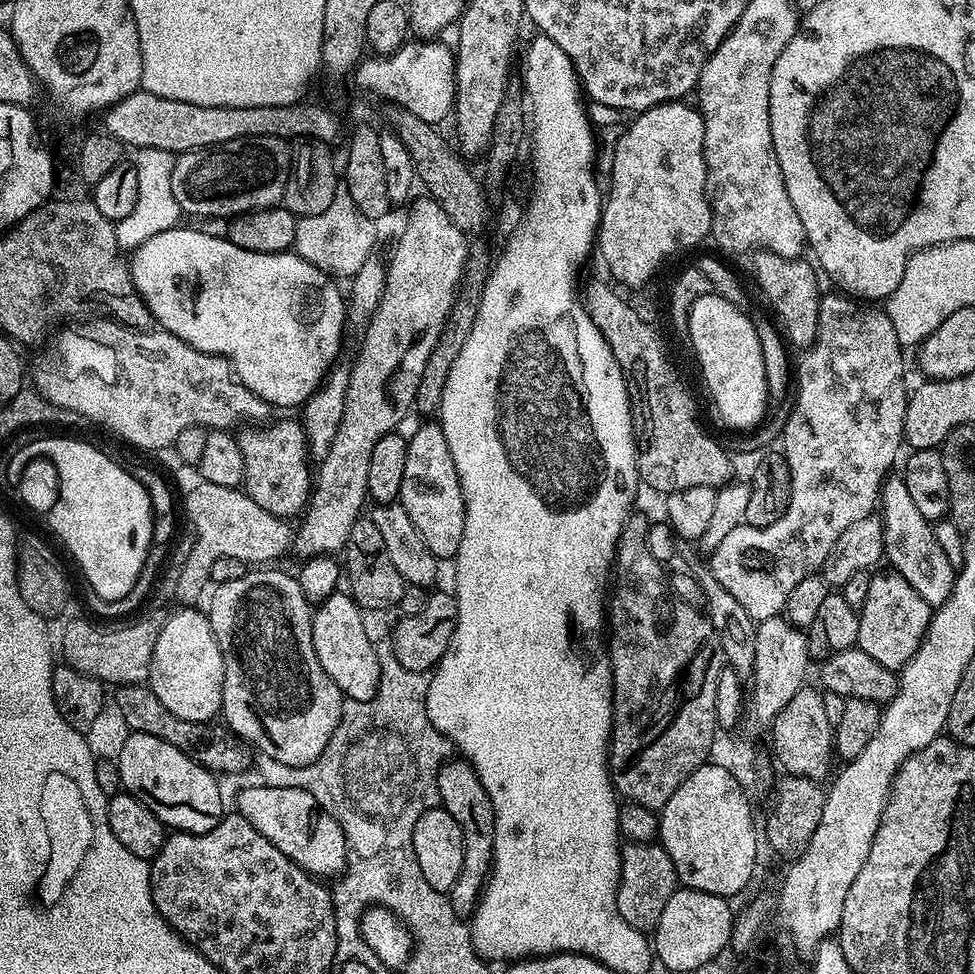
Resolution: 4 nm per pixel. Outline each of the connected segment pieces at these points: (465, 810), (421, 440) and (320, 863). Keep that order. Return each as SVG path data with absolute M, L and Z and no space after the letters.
M463 758L455 759L445 759L438 770L440 807L451 814L462 830L462 870L458 870L458 878L454 878L454 886L446 895L453 910L461 918L468 918L475 913L492 870L494 806L490 802L490 794L486 794L486 786L482 786L471 764Z
M432 422L422 425L407 441L406 471L402 473L398 503L410 514L410 522L418 526L418 534L422 534L437 560L451 561L466 530L466 510L458 470L454 470L454 458L450 458L450 446L446 446L446 434L439 423Z
M253 782L249 788L244 788L237 794L235 811L242 818L246 818L246 822L250 822L250 826L254 826L254 830L258 830L258 834L262 834L262 838L266 838L274 846L278 846L278 850L282 850L282 854L286 854L286 858L293 860L295 864L300 867L302 871L307 872L309 876L315 876L317 878L328 878L324 876L339 877L348 866L348 843L344 837L342 826L306 790L298 790L297 788L283 788L282 786L266 786L265 784L259 782Z

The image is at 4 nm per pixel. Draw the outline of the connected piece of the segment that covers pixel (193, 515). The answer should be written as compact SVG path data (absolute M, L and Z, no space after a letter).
M196 482L196 485L189 490L188 497L182 500L182 512L183 515L184 512L188 515L192 522L192 532L197 536L194 548L186 556L186 563L182 567L182 573L176 587L175 601L183 607L195 607L200 602L198 600L202 594L207 593L211 583L210 569L218 558L234 556L247 564L254 564L254 562L270 564L287 551L290 552L294 544L294 530L289 526L291 523L283 517L270 514L270 510L262 510L262 506L258 506L258 502L251 500L248 493L240 488L227 488L226 486Z

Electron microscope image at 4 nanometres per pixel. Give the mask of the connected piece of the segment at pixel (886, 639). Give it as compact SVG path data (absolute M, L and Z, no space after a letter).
M891 570L877 571L870 582L870 594L866 594L866 602L859 609L860 614L860 638L858 647L874 662L882 662L882 666L893 670L899 670L908 663L908 659L918 650L918 646L924 640L928 624L932 621L933 609L902 578Z

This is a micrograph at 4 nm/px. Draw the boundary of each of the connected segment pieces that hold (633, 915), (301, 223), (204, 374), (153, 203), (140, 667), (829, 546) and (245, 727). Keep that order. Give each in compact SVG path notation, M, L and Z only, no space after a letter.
M628 842L621 847L620 878L616 905L618 912L630 926L643 933L653 931L667 902L679 887L677 872L663 845L656 842Z
M340 190L334 202L330 202L322 214L310 214L297 219L294 251L333 278L351 278L358 274L358 270L362 270L362 266L366 266L366 262L377 251L376 228L377 221L366 218L366 214L354 206L348 191Z
M92 318L87 322L77 323L75 326L68 326L63 329L64 333L56 340L56 345L52 348L52 356L44 356L36 364L36 369L31 369L30 380L34 383L35 391L39 392L54 406L64 408L72 413L73 417L80 418L85 416L88 420L97 420L100 424L105 424L112 432L117 432L128 444L133 444L136 448L168 448L171 449L176 443L178 434L190 426L200 426L209 430L232 430L235 424L244 426L256 425L264 426L273 419L274 409L271 404L267 404L262 398L258 398L251 390L245 386L241 380L237 380L235 372L232 370L231 360L224 356L211 356L205 352L194 350L182 338L163 330L137 330L134 328L125 328L122 324L115 321L109 321L102 318Z
M142 148L135 156L134 163L138 170L138 202L134 205L130 218L115 221L116 237L121 250L140 248L147 240L154 238L154 234L162 234L177 227L182 219L178 198L174 198L174 190L170 190L170 178L174 174L173 153Z
M159 617L156 618L144 618L114 630L98 628L86 620L72 620L62 634L63 661L104 684L123 686L143 683L151 675L154 646L160 633L162 622Z
M844 294L836 296L821 295L820 309L818 310L818 328L816 330L816 340L810 347L803 349L800 365L797 363L794 368L794 403L792 413L784 427L782 437L782 455L788 461L789 470L792 473L792 492L789 494L789 504L785 512L774 522L765 528L749 528L741 526L731 530L730 534L719 543L718 548L710 554L710 567L714 578L734 594L734 599L750 614L754 621L765 620L771 616L781 615L784 611L786 598L790 598L790 590L802 582L802 578L813 575L817 570L823 569L824 560L834 550L834 542L846 530L846 526L851 526L854 522L859 522L861 518L873 515L877 511L880 490L884 486L886 477L893 471L892 463L896 460L900 448L904 444L904 419L906 418L906 406L910 395L909 389L904 389L904 356L902 346L894 334L894 322L890 322L887 311L878 309L876 306L869 306L864 302L857 302Z
M264 566L259 570L261 572L249 570L245 576L237 578L234 582L215 585L210 592L212 601L209 602L208 608L206 607L206 615L212 627L212 633L218 642L220 653L224 659L224 689L220 699L222 720L224 716L223 723L231 728L241 740L247 742L253 749L270 753L274 758L278 758L278 762L286 762L290 766L313 764L322 754L322 750L326 750L326 742L330 742L330 738L338 726L346 698L340 693L338 686L334 686L330 674L326 674L326 670L322 670L322 662L318 662L318 654L314 654L314 642L312 641L313 609L302 594L299 579L293 573L291 576L288 572L279 572L276 566Z

